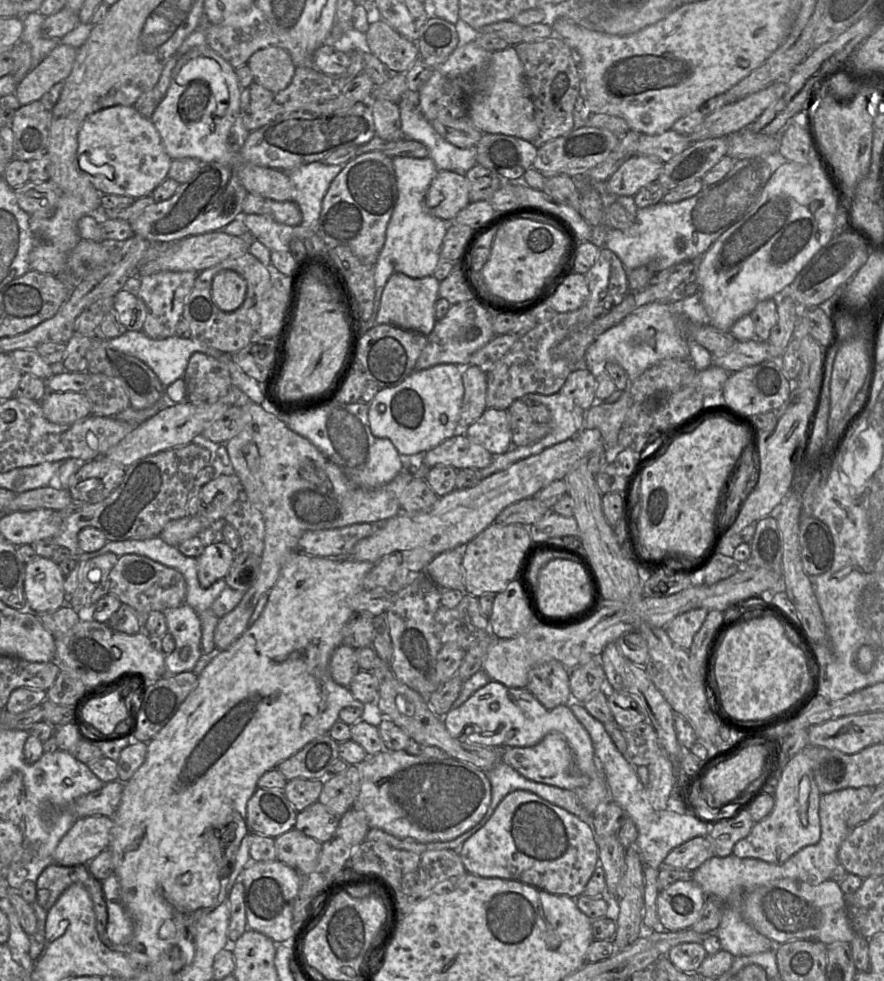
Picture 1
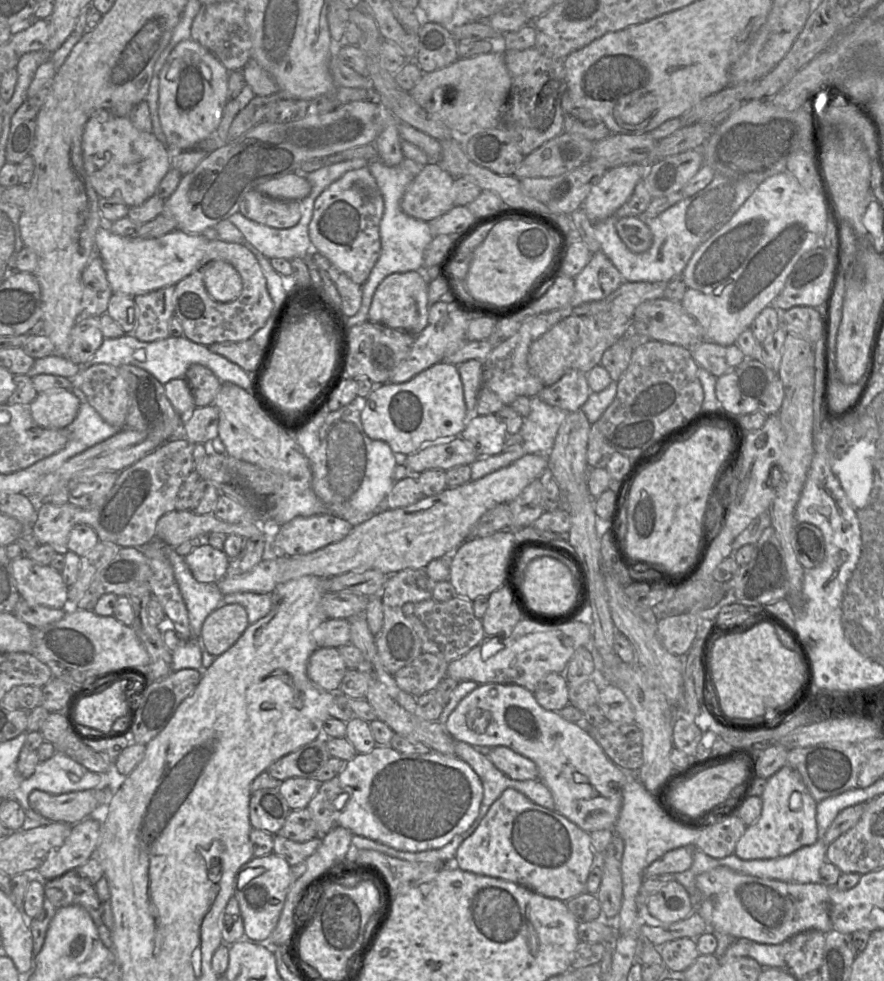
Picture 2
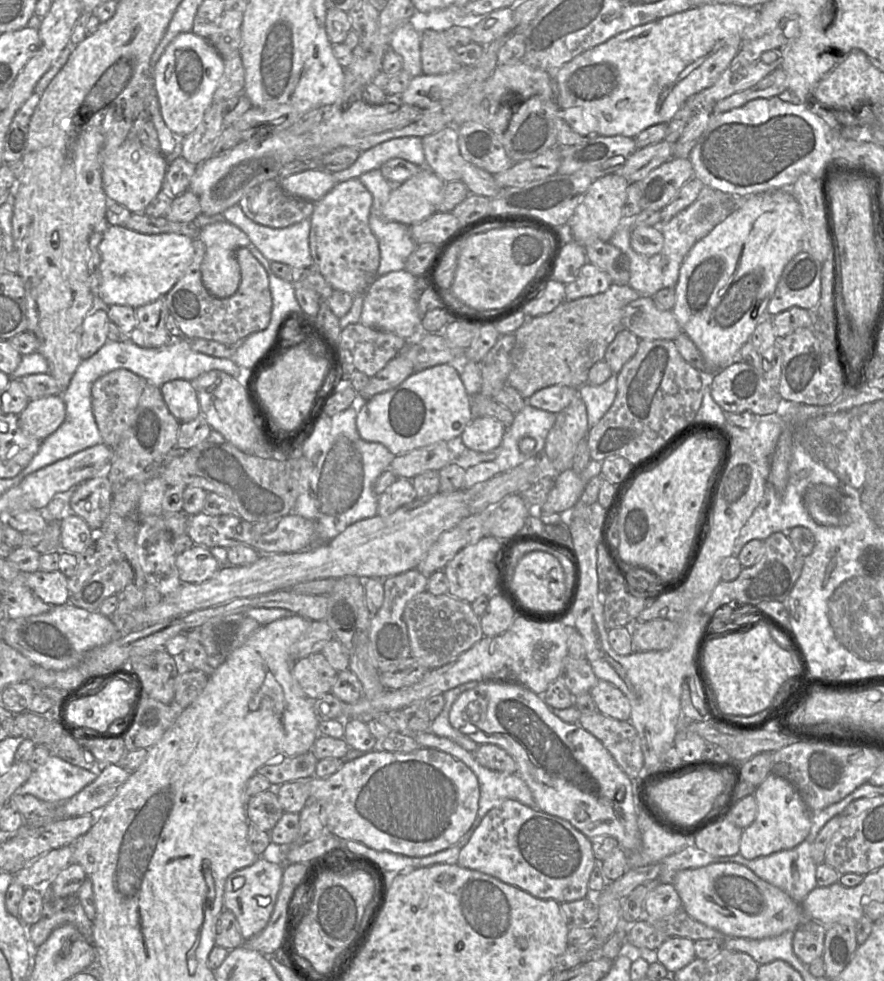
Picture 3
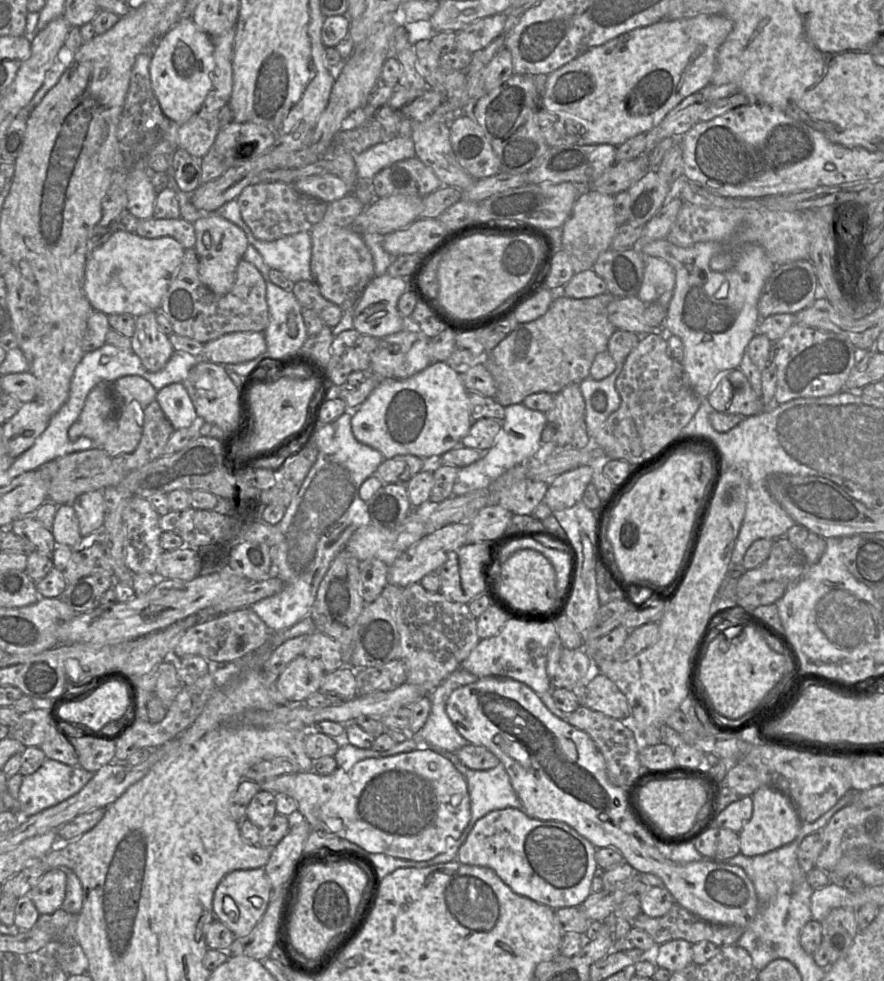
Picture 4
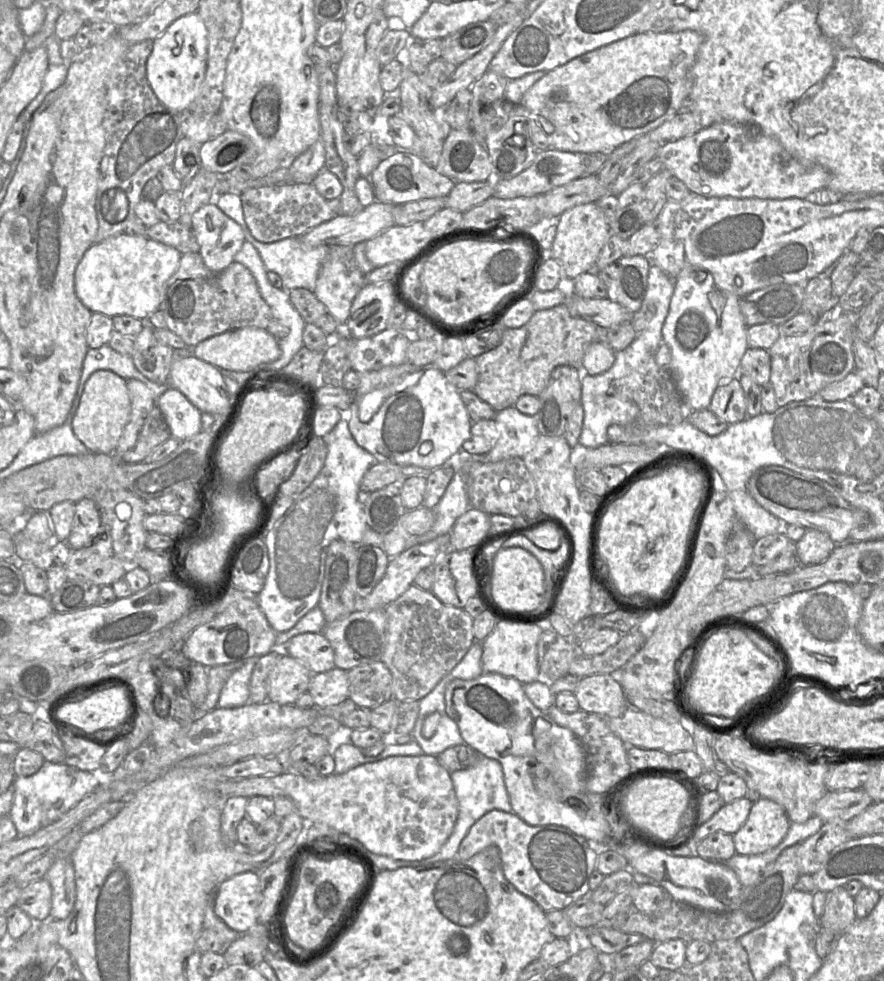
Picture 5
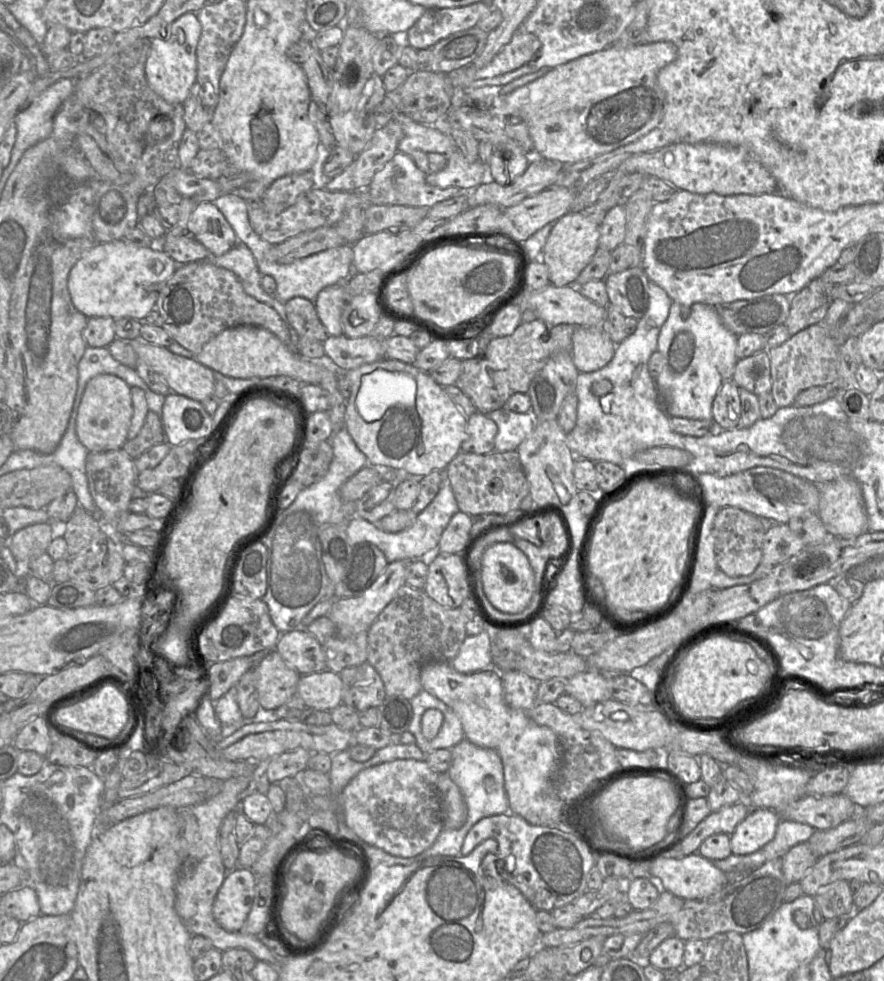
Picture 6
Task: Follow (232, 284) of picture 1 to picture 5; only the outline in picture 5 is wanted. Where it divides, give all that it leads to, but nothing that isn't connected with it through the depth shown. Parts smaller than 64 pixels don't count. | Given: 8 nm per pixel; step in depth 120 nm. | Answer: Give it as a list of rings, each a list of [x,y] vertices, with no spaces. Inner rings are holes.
[[[214,202],[203,205],[193,214],[191,229],[199,244],[199,253],[204,264],[213,272],[221,272],[234,262],[235,255],[246,241],[242,227]]]

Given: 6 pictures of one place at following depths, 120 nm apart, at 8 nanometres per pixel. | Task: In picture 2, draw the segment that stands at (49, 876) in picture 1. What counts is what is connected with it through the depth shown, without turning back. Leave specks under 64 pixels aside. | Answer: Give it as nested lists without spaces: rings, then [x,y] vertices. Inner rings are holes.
[[[76,870],[69,871],[60,877],[43,882],[44,901],[42,910],[36,917],[29,920],[29,928],[32,934],[33,941],[33,959],[36,958],[43,947],[49,924],[56,914],[57,910],[70,905],[78,905],[84,908],[89,913],[94,924],[97,926],[100,940],[106,948],[110,950],[113,949],[111,931],[103,924],[102,921],[103,905],[97,896],[95,885],[92,885],[87,880],[81,878]]]

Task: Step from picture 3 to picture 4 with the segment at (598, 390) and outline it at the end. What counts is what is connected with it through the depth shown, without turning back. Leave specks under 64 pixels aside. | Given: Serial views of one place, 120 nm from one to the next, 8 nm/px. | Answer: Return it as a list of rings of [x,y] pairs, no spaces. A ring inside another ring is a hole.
[[[624,363],[616,364],[614,372],[604,379],[594,380],[588,377],[578,384],[585,401],[587,433],[592,441],[606,419],[620,407],[621,399],[615,382],[623,365]]]

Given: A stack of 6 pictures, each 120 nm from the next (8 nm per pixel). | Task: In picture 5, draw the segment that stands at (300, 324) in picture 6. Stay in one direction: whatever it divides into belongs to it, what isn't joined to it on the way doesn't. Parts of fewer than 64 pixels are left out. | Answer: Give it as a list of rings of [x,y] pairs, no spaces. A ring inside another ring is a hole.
[[[295,288],[288,292],[291,303],[306,323],[316,325],[330,337],[344,333],[344,325],[336,320],[327,307],[317,299],[313,291]]]

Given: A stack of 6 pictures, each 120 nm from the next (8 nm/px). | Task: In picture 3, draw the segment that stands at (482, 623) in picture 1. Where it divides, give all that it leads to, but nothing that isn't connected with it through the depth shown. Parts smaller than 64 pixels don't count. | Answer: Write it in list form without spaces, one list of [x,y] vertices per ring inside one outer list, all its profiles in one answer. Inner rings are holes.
[[[424,591],[417,594],[406,604],[404,620],[408,628],[411,656],[415,657],[420,664],[428,669],[439,668],[453,661],[484,637],[480,617],[474,613],[471,603],[457,599],[448,593],[433,595]]]

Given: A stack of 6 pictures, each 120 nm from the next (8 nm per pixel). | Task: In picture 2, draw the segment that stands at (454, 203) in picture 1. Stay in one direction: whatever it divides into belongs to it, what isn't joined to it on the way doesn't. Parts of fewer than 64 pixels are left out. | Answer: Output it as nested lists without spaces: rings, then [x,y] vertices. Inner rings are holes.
[[[438,162],[420,168],[401,198],[402,211],[410,217],[431,222],[454,207],[451,188],[455,178]]]

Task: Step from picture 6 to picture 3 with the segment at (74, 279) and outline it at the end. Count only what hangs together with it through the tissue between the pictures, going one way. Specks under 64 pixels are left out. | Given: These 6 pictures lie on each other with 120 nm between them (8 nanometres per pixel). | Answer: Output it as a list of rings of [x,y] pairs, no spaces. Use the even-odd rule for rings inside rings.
[[[108,226],[99,243],[101,284],[98,303],[138,308],[165,297],[184,275],[194,256],[194,240],[175,234],[142,234],[125,226]]]

